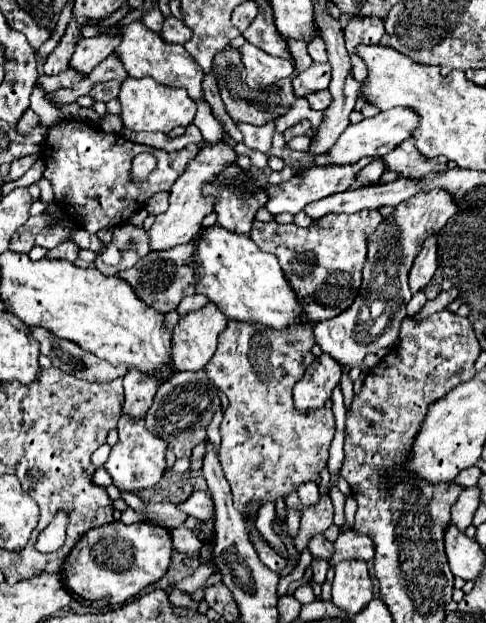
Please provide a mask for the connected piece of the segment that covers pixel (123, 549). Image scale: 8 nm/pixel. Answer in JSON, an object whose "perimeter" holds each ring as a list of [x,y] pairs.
{"perimeter":[[[111,522],[103,528],[93,528],[85,536],[81,536],[79,544],[71,550],[67,558],[63,580],[71,592],[91,602],[91,606],[119,606],[149,584],[157,582],[167,572],[171,556],[173,538],[167,528],[147,522],[131,526],[125,526],[123,522]]]}

